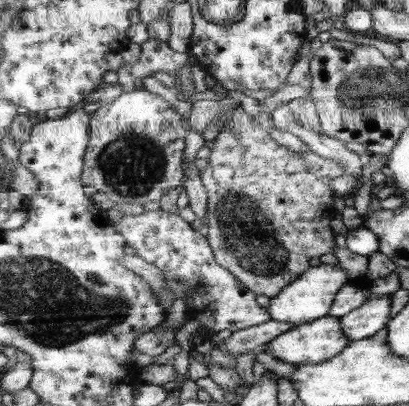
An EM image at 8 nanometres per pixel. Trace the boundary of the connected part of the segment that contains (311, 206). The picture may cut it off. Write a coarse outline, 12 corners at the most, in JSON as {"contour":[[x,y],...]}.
{"contour":[[241,106],[201,182],[215,260],[276,297],[339,248],[329,177]]}

